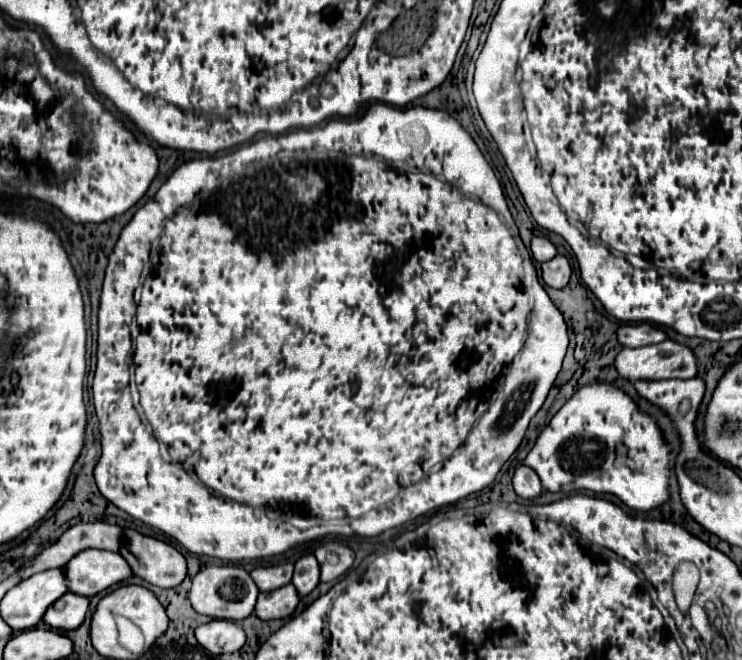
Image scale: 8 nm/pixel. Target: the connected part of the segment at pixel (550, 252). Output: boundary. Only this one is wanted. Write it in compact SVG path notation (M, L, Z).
M534 237L534 239L532 239L530 251L532 251L532 257L534 257L538 263L550 261L550 259L556 255L556 247L554 247L548 239L542 239L542 237Z

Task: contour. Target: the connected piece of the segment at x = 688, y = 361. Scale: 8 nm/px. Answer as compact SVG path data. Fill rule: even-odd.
M670 339L658 343L658 345L646 345L646 347L636 347L636 349L628 349L624 347L616 361L616 371L620 377L628 379L630 383L636 381L658 381L658 379L692 379L696 375L696 361L694 361L694 353L684 347L678 345Z

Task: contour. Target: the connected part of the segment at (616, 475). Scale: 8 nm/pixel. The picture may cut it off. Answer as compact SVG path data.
M594 383L576 391L572 399L552 417L548 427L540 433L534 447L526 455L524 465L530 465L538 473L544 489L548 491L560 491L562 485L576 483L576 489L612 493L628 507L636 511L648 511L668 499L668 461L670 447L666 447L654 419L640 413L636 403L624 391L606 383Z

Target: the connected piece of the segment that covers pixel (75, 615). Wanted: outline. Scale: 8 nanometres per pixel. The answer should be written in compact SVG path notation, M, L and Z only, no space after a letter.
M66 593L54 605L50 605L50 609L44 613L42 623L54 631L78 629L88 613L88 603L90 601L86 597Z

